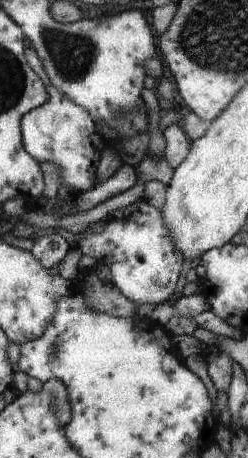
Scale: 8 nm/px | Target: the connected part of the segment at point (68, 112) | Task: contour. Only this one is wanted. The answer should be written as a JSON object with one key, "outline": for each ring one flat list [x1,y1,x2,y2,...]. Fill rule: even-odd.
{"outline":[[29,44,26,45,24,56,30,65,30,68,34,69,34,72,38,75,38,78,44,83,46,90,48,91,49,99,35,109,31,109,27,112,21,120,21,133,23,147,26,152,38,163,50,162,61,166,61,175,63,182,60,185,66,183,68,186,72,186,78,193,89,191,93,186,96,174,96,166,100,160,100,155,103,150,103,141,98,138,97,126,94,119,88,114,85,108,82,108,79,104,76,104,73,100,70,100,67,96,64,96,51,82,44,70,42,61,37,55,34,47]]}

